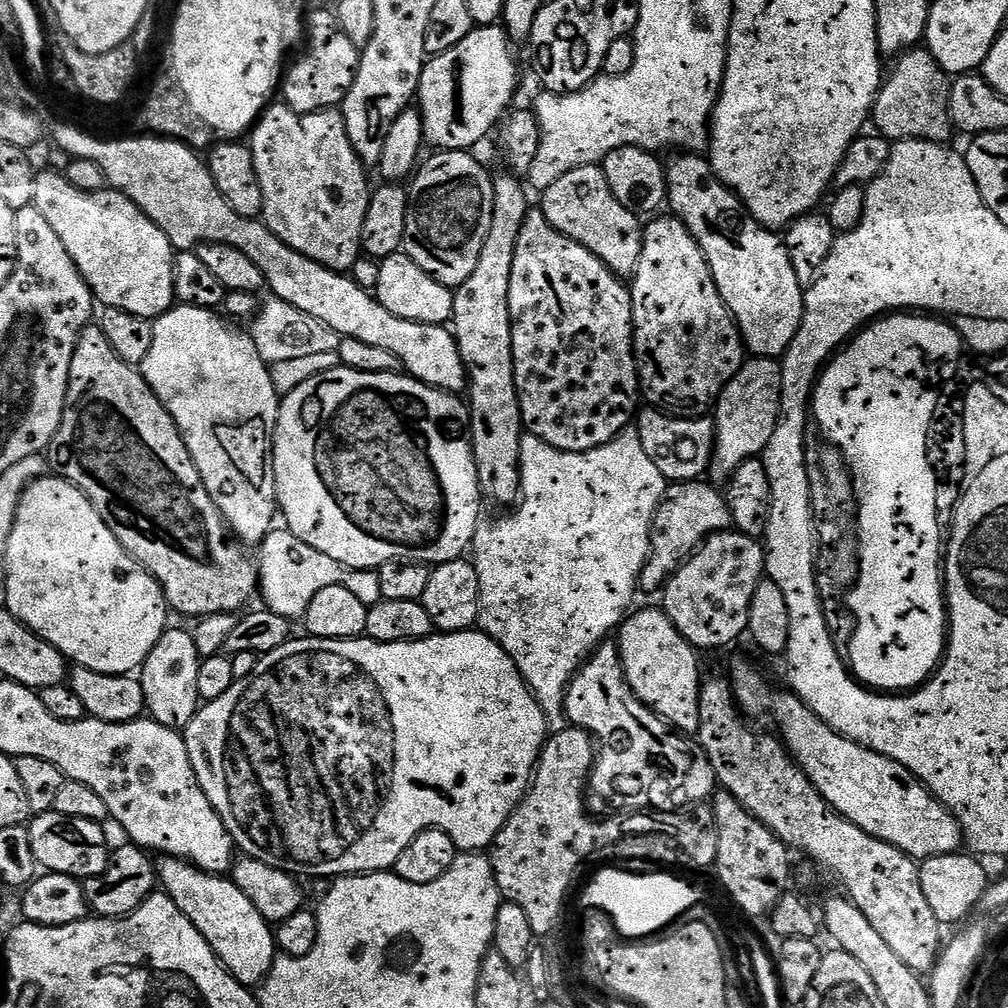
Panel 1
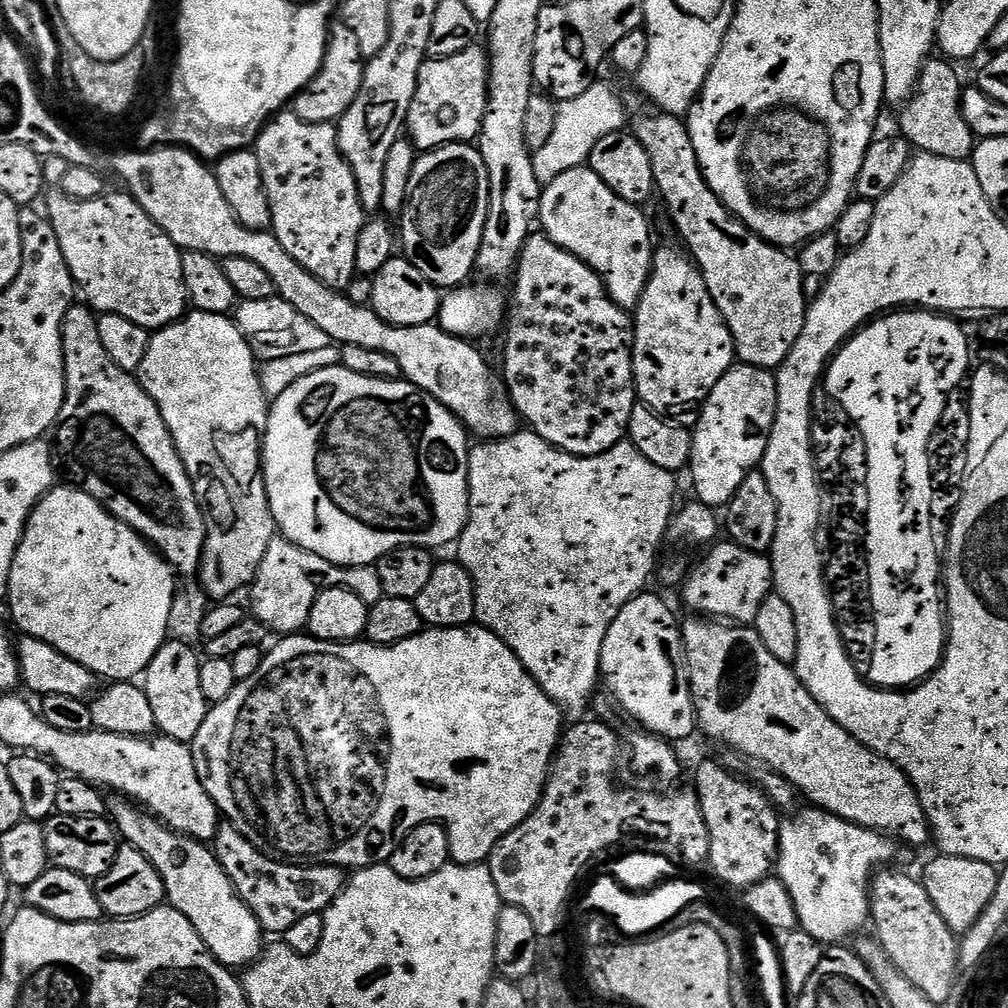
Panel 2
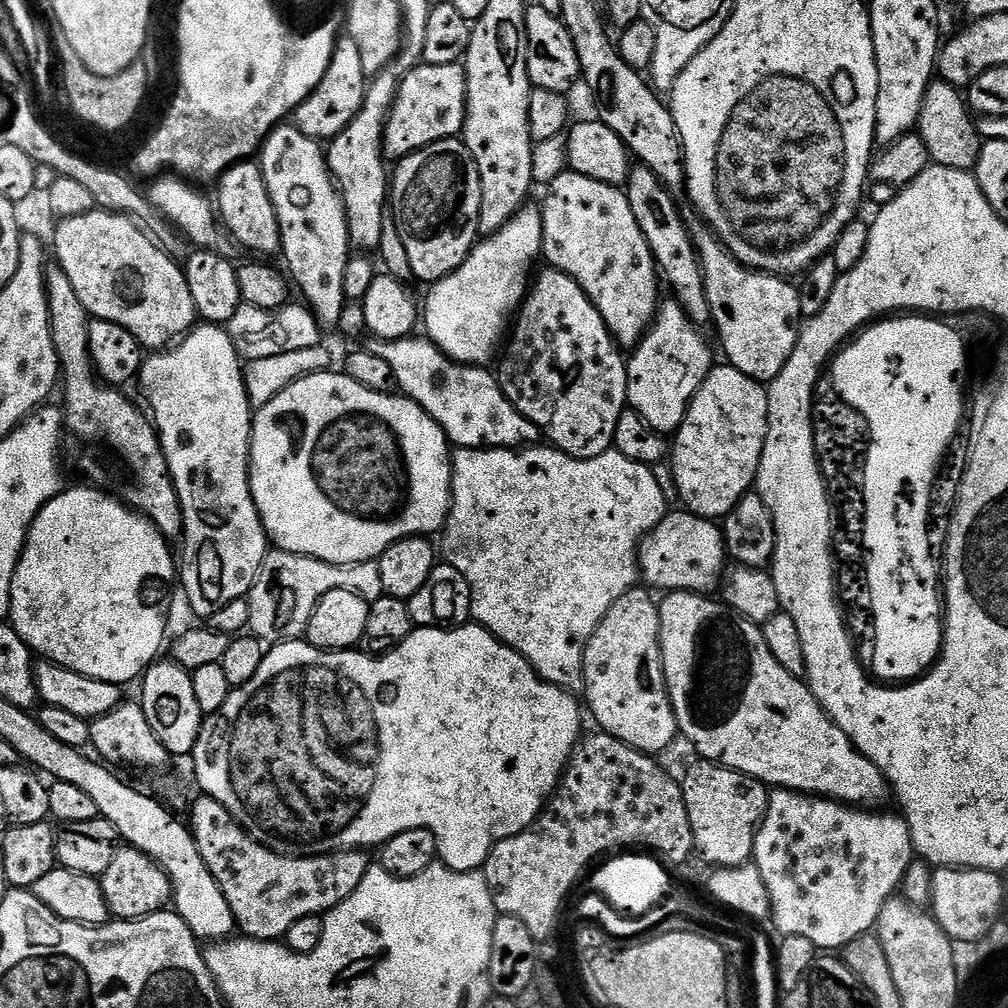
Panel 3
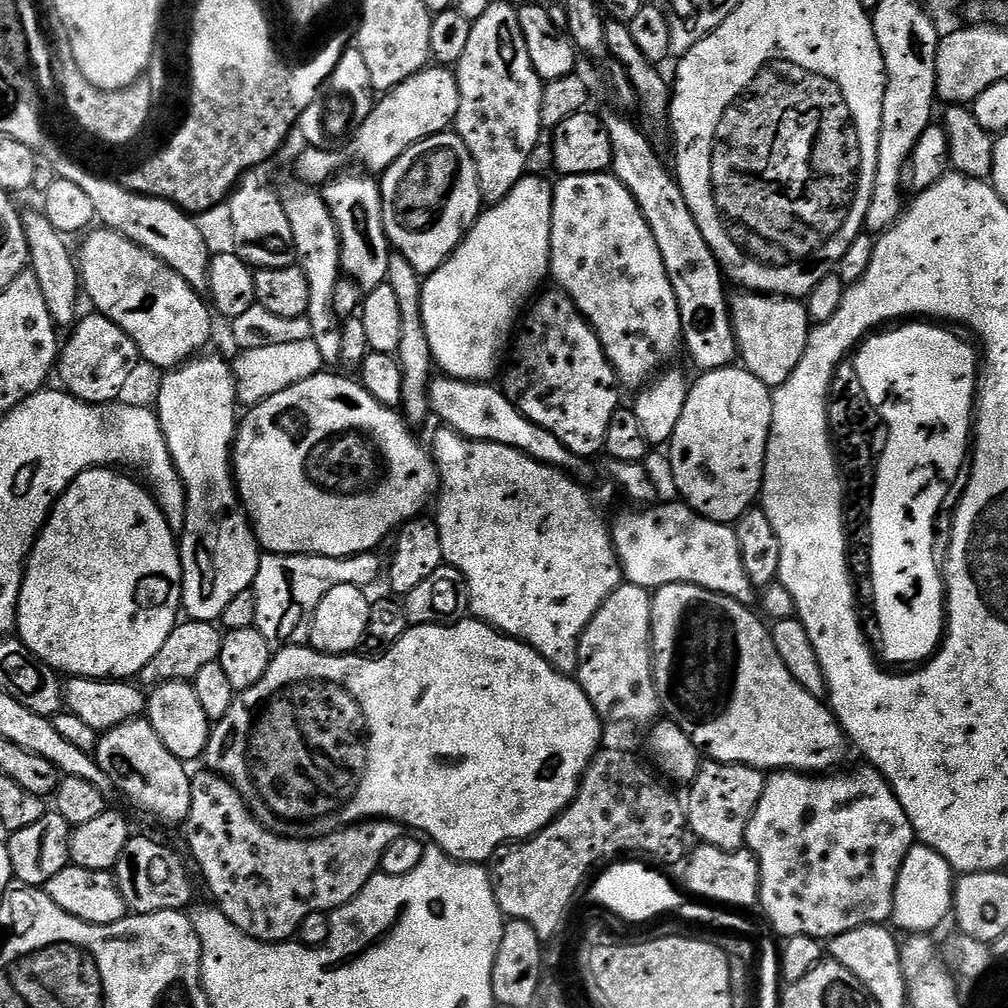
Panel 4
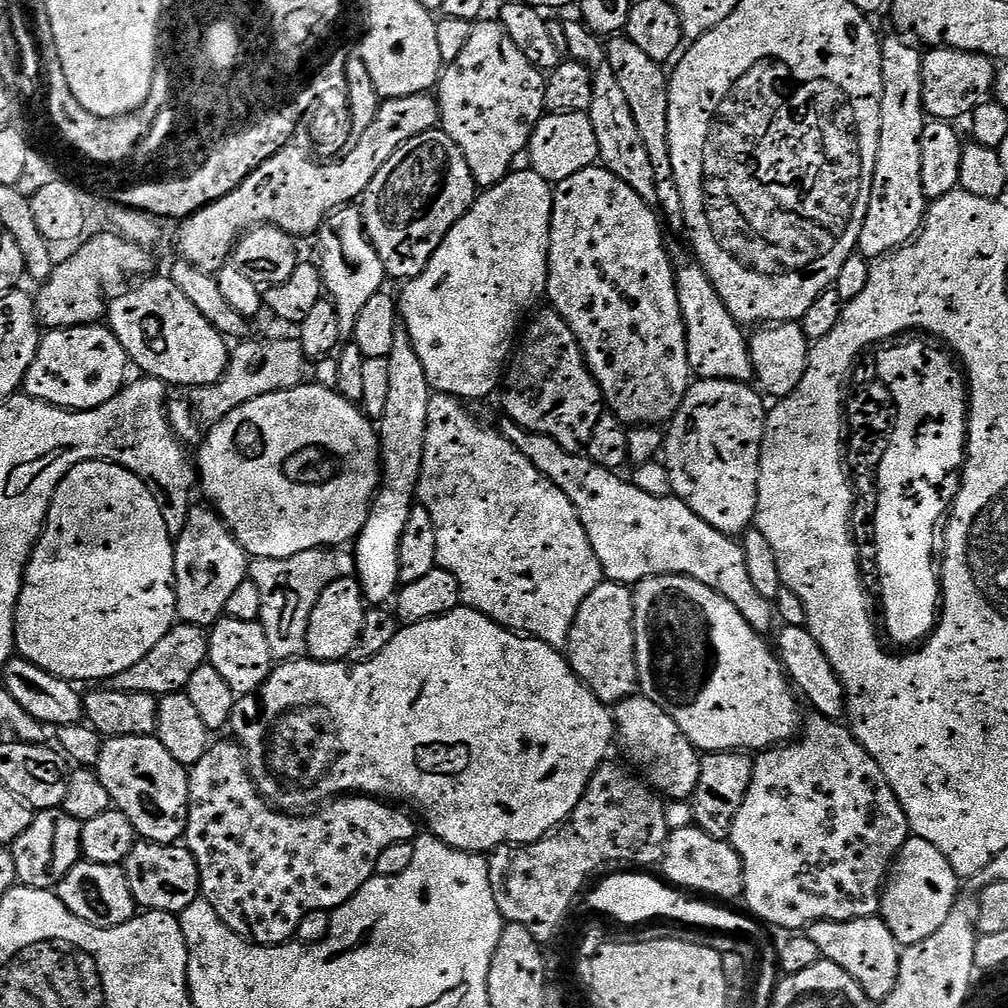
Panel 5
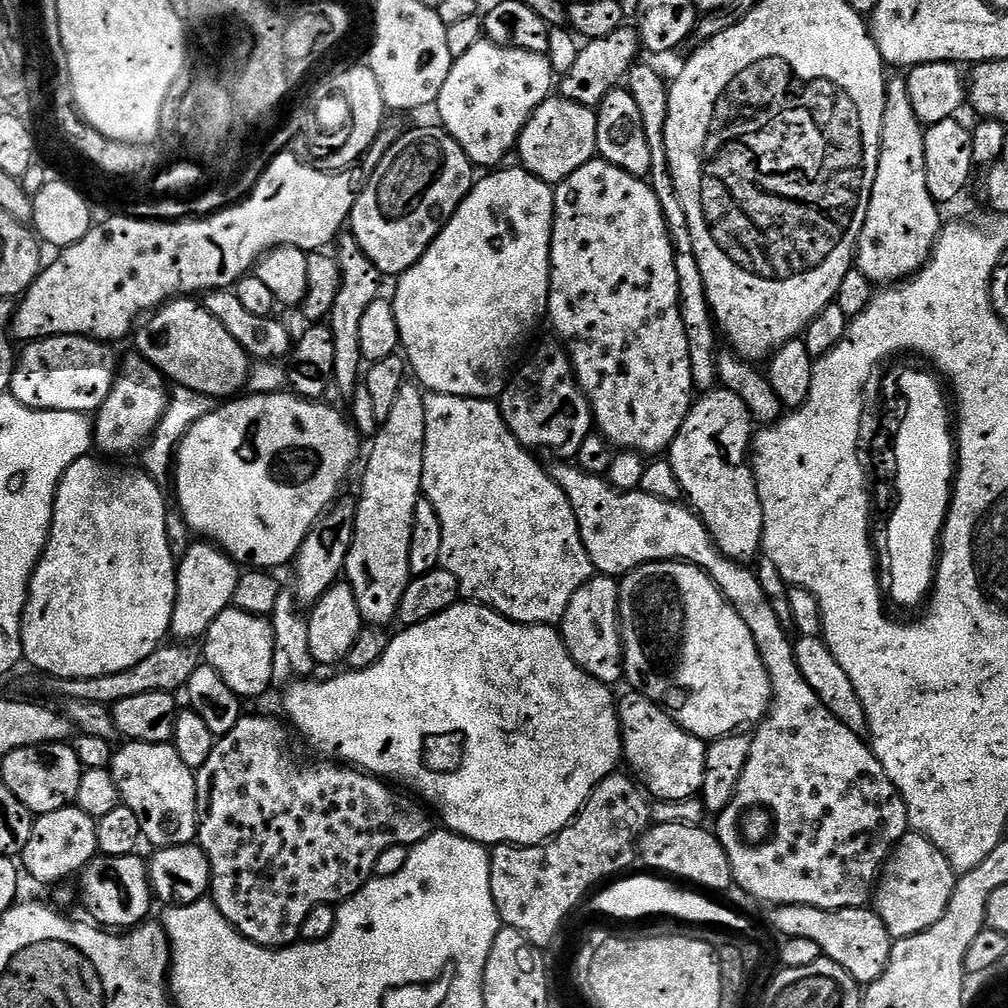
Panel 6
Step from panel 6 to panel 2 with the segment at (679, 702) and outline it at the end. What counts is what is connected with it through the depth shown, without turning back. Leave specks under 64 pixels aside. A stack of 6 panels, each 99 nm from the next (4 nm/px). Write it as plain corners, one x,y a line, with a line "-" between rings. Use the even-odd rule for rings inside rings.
688,618
682,624
682,639
684,642
684,655
686,657
686,667
688,669
688,685
692,691
692,701
696,711
696,723
701,733
705,732
712,740
717,740
720,744
725,744
728,748
733,748
736,752
741,752
744,756
749,756
752,760
757,760
760,764
765,764
765,769
778,773
782,778
786,778
792,783
793,788
805,801
811,802
815,807
824,809
825,812
832,812
836,816
841,816
843,820
848,820
852,824
857,824
863,828
869,828
875,832
882,832
885,836
892,837
893,841
904,844
924,844
929,843
930,829
928,819
922,810
922,802
914,790
914,786
909,782
907,774
898,770
894,762
882,758
877,752
871,752
862,742
858,742
826,710
814,699
802,686
802,682
797,678
795,671
789,665
778,662
766,646
762,646
762,638
758,638
755,627
733,626
728,622
721,622
715,618

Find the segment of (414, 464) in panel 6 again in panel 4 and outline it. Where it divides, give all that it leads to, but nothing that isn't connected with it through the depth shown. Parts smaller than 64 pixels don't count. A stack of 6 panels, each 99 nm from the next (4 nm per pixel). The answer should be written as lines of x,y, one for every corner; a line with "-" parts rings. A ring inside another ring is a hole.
398,254
390,258
390,270
388,271
387,284
398,301
398,307
402,313
402,339
398,342
398,350
394,353
402,366
402,398
400,408
402,415
409,425
417,426
424,419
429,419
428,387
434,379
434,361
430,350
430,338
426,338
426,326
422,326
422,290
424,285
422,278

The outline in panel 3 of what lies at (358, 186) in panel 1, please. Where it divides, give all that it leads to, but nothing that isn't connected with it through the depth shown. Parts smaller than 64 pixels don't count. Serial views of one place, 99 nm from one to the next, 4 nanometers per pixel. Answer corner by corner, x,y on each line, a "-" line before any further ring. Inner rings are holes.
277,126
258,152
258,163
266,178
266,190
278,214
282,257
288,263
291,283
300,287
303,301
322,330
339,329
344,299
344,279
350,255
344,197
328,168
325,149
316,136
302,134
295,126

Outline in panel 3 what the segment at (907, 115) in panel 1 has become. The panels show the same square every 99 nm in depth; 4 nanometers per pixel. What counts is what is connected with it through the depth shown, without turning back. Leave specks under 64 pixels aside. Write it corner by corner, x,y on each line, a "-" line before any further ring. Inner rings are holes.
939,78
933,79
922,102
918,134
926,142
932,164
941,164
950,170
963,172
972,172
975,169
980,157
982,137
977,121
969,109
965,93
956,85
948,84

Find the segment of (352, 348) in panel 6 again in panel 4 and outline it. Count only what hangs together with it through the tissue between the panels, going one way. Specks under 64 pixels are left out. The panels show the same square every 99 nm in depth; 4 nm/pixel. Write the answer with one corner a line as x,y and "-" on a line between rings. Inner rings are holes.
368,174
344,175
337,175
323,185
322,195
340,239
340,271
361,290
369,293
387,281
390,258
394,255
384,229
380,185

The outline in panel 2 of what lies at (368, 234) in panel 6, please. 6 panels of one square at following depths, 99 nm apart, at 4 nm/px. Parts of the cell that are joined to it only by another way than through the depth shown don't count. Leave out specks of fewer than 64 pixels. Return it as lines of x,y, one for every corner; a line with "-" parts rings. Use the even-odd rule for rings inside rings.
471,143
447,144
417,155
414,174
410,174
410,186
406,190
406,202
398,217
398,240
402,245
403,259
418,266
428,281
441,290
461,287
467,281
464,279
476,272
478,250
488,221
489,198
490,182
479,147

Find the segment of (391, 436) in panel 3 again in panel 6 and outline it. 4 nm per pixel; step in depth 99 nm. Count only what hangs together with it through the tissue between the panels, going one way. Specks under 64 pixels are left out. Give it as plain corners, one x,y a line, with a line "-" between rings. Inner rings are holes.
281,390
278,392
266,392
263,394
247,394
248,396
241,395
239,398
229,399
227,402
221,403
224,404
221,406
213,407
213,410
210,414
203,416
198,422
194,422
194,426
190,426
190,430
186,435
183,436
180,440
180,447
176,449
176,454
174,457
174,484
176,480
176,500
180,505
178,505
178,511
181,516
184,517
185,522
188,524
189,529
197,537
203,538
205,541
211,542
220,548
228,555
231,560
236,561
237,565
247,566
252,570
274,570
272,568
280,568
283,564
291,565
296,559
296,554
299,552
302,542
311,534
312,527
319,522
320,517
336,503
338,497
341,495
340,487
344,484
344,479
348,476
348,471
352,468
352,463
356,459
361,459
362,448
360,452
360,443
362,443
361,437
358,435
355,427
346,419
345,413
344,416
336,408
331,408
330,405
324,404
325,402
317,402
315,400
305,400
303,396
297,396
288,390

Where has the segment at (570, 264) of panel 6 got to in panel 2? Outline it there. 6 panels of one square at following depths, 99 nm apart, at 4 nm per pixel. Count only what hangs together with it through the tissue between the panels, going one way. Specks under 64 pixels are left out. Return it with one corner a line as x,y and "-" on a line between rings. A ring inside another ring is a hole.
581,166
566,170
554,182
543,185
538,224
544,227
543,235
586,262
602,278
609,298
619,308
632,310
646,290
654,251
648,220
640,212
643,211
637,205
618,198
592,168

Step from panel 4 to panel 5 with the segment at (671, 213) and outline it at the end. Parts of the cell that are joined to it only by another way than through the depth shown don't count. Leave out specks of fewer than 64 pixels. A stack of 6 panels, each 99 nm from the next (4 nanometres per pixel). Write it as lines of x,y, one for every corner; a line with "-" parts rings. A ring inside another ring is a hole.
607,63
595,69
592,107
587,113
592,120
594,134
598,138
599,163
609,172
613,172
619,180
626,182
626,186
633,188
643,200
655,201
654,166
650,166
650,154
646,152
646,142
638,132
638,122
630,112
630,102
626,102
626,94
622,94
622,86
618,86
618,78
-
673,247
670,255
676,273
676,292
680,295
684,328
688,331
688,361
693,373
702,380
733,380
748,384
754,376
749,337
730,310
726,310
726,302
718,298
718,290
714,290
714,282
710,282
699,260
685,252

